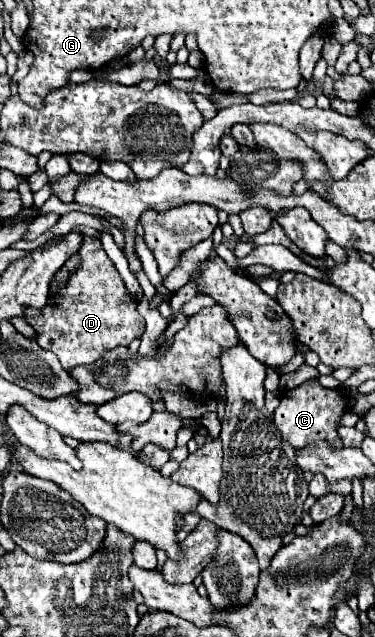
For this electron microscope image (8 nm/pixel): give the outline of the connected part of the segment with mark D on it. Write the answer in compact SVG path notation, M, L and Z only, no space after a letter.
M84 236L78 256L80 266L70 274L66 284L58 288L56 300L48 300L42 310L24 308L24 318L34 328L40 348L54 352L62 368L68 372L80 364L92 364L100 360L106 350L130 346L130 342L140 338L144 332L144 318L136 310L136 300L126 290L100 240Z

